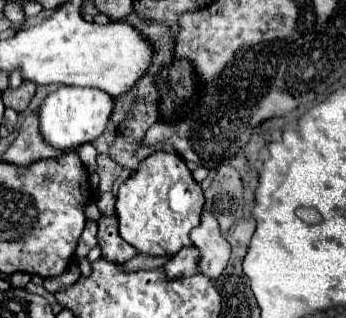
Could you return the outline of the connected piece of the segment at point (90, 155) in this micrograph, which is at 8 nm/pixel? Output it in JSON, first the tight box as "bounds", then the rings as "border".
{"bounds":[77,143,97,172],"border":[[[85,143],[81,145],[77,151],[88,171],[95,172],[97,169],[96,149],[90,143]]]}

